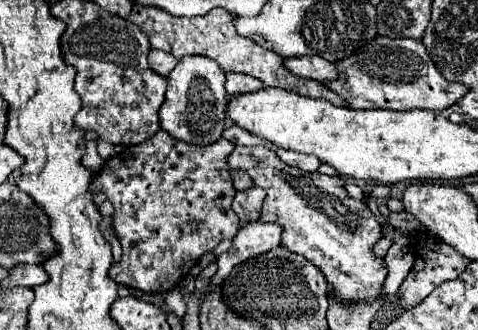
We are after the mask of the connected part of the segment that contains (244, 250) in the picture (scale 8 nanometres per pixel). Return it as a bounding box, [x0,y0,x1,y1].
[210,222,282,286]

